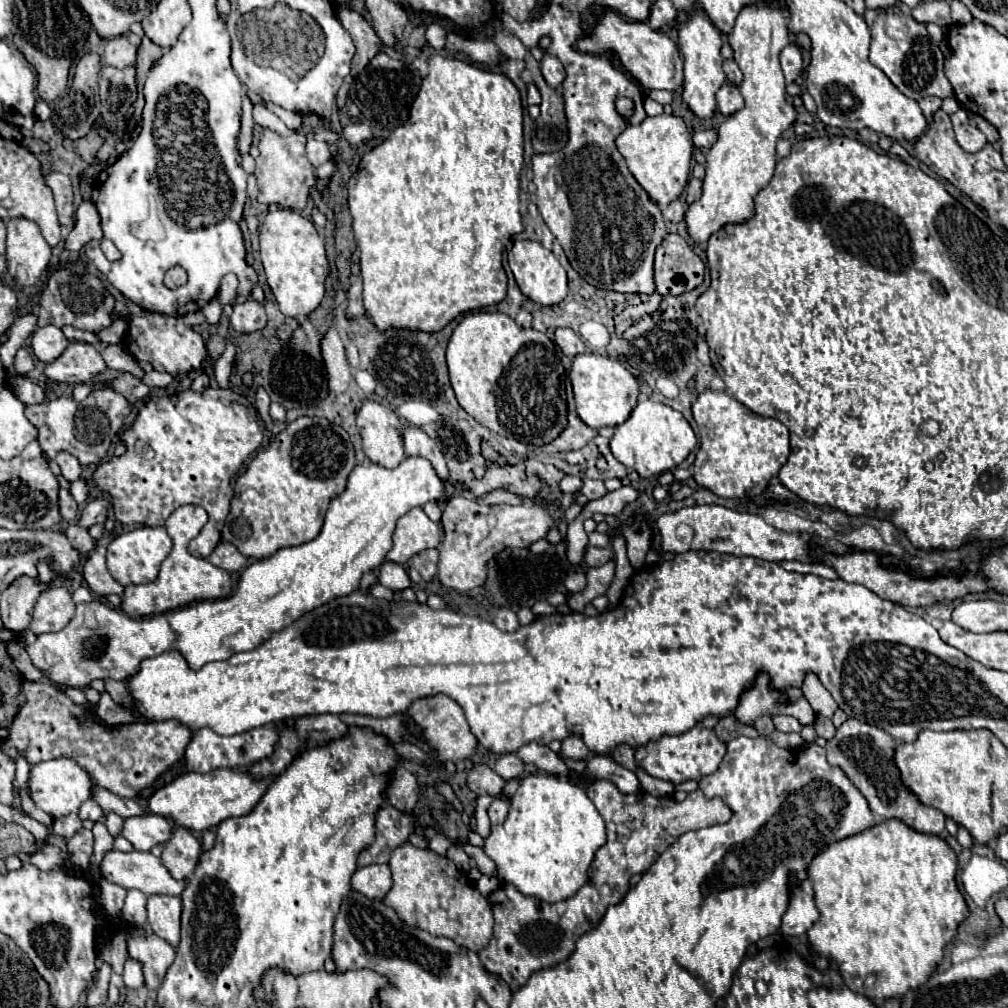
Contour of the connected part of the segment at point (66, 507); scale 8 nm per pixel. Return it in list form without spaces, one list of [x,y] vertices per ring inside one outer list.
[[[68,485],[60,487],[60,515],[64,521],[74,521],[78,517],[78,505],[70,495]]]

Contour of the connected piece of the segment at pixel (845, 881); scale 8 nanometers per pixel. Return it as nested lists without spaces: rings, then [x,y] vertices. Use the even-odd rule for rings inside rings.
[[[888,819],[862,833],[830,843],[808,865],[808,879],[812,881],[814,901],[820,911],[820,919],[806,933],[810,949],[818,957],[834,959],[844,983],[854,993],[864,993],[870,999],[892,999],[920,987],[942,961],[944,945],[956,935],[956,927],[968,915],[954,875],[956,855],[946,841],[936,835],[918,833],[898,819]],[[868,975],[876,975],[872,989],[862,987]]]

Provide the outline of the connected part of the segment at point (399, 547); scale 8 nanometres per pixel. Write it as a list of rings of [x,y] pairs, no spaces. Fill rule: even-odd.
[[[414,507],[404,517],[400,517],[396,531],[394,531],[394,545],[386,553],[388,561],[406,565],[416,553],[438,547],[442,539],[442,527],[428,519],[422,507]]]

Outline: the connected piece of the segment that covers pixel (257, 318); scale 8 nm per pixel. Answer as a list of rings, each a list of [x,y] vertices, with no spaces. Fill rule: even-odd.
[[[246,299],[244,303],[234,303],[234,311],[230,315],[230,325],[238,333],[252,333],[266,327],[264,305],[256,299]]]

